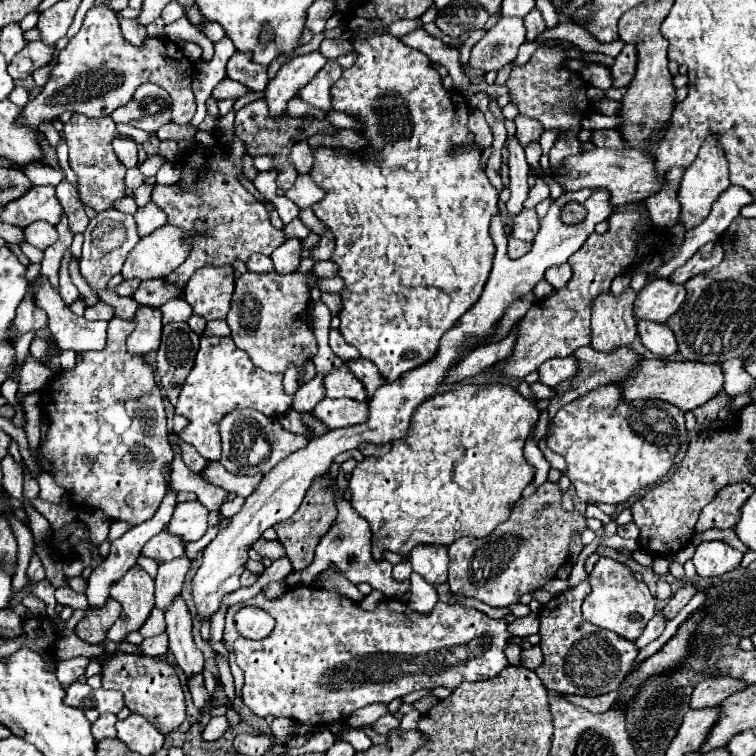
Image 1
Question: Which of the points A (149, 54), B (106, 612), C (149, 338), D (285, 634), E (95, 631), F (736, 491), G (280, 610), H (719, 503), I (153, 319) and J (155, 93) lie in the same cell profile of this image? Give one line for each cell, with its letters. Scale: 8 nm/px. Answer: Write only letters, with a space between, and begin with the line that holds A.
A
B E
C I
D G
F H
J

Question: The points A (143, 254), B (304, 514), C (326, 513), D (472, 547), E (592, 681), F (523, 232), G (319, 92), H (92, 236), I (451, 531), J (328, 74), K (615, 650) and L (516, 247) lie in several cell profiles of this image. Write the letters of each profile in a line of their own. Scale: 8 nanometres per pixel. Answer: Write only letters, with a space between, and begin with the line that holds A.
A
B C
D
E K
F
G J
H
I
L

